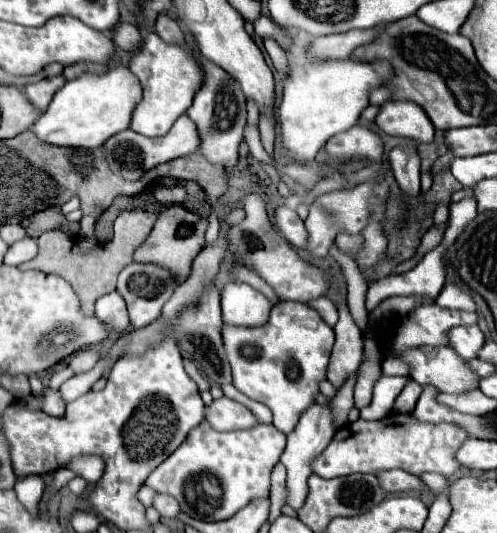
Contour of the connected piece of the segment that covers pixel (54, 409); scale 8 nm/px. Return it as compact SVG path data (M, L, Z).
M44 388L44 392L42 392L40 396L44 398L42 412L46 412L48 416L60 416L60 414L64 412L64 402L62 402L62 398L60 398L60 392Z

